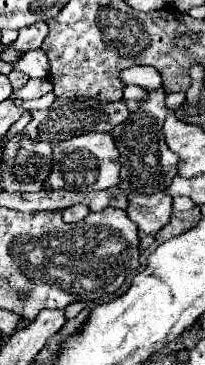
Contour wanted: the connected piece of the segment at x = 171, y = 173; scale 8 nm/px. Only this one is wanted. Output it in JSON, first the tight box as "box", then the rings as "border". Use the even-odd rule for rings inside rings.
{"box":[111,91,177,237],"border":[[[151,91],[149,97],[137,107],[125,125],[117,125],[111,135],[115,137],[115,145],[119,149],[121,163],[121,185],[119,189],[127,195],[127,215],[139,227],[139,237],[157,235],[169,223],[173,211],[173,199],[167,195],[167,187],[177,175],[177,155],[169,151],[165,137],[161,133],[163,121],[167,115],[165,107],[165,91]]]}

